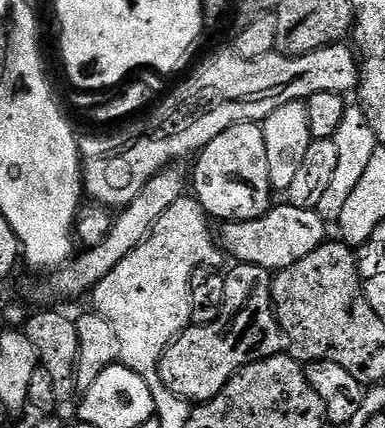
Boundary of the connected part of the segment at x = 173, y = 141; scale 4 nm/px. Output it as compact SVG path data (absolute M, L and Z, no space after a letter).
M346 43L308 51L308 55L299 57L286 57L277 51L260 55L260 59L240 59L240 55L232 51L214 53L195 67L194 74L175 93L167 92L155 104L154 110L134 123L131 129L115 137L81 138L85 196L111 210L121 210L144 191L146 184L161 169L201 153L220 131L242 121L261 123L276 111L276 107L306 101L320 91L353 94L358 88L359 76L359 54Z

